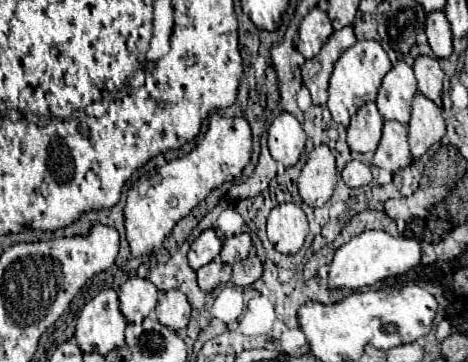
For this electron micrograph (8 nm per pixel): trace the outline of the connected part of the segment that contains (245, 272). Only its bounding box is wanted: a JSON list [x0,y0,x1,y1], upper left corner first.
[231,249,263,287]

